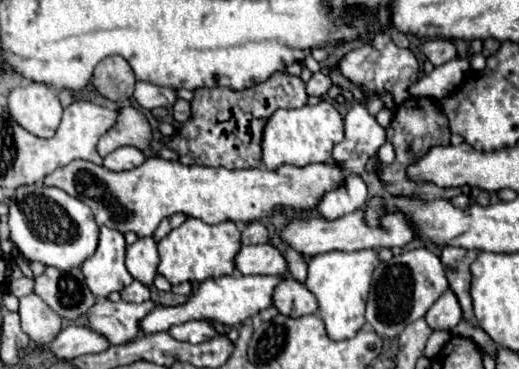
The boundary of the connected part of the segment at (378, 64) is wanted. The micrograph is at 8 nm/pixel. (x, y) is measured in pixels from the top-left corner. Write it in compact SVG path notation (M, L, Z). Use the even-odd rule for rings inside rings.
M377 32L377 34L373 34L373 42L351 50L339 62L339 70L345 78L349 78L353 84L363 86L365 90L387 90L387 92L391 92L395 96L397 104L401 104L405 98L409 98L407 90L419 76L419 64L417 64L417 58L413 56L413 52L393 44L393 40L387 32Z

